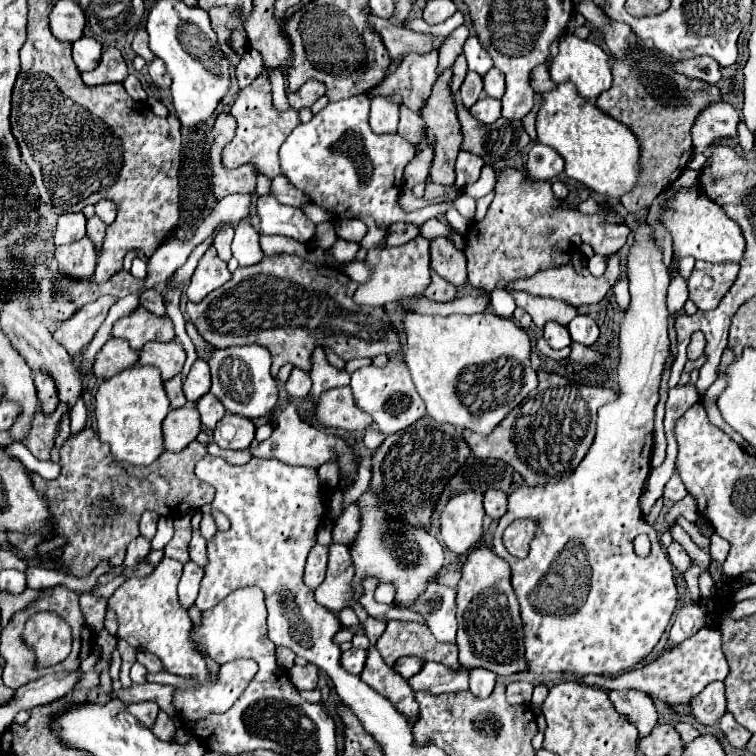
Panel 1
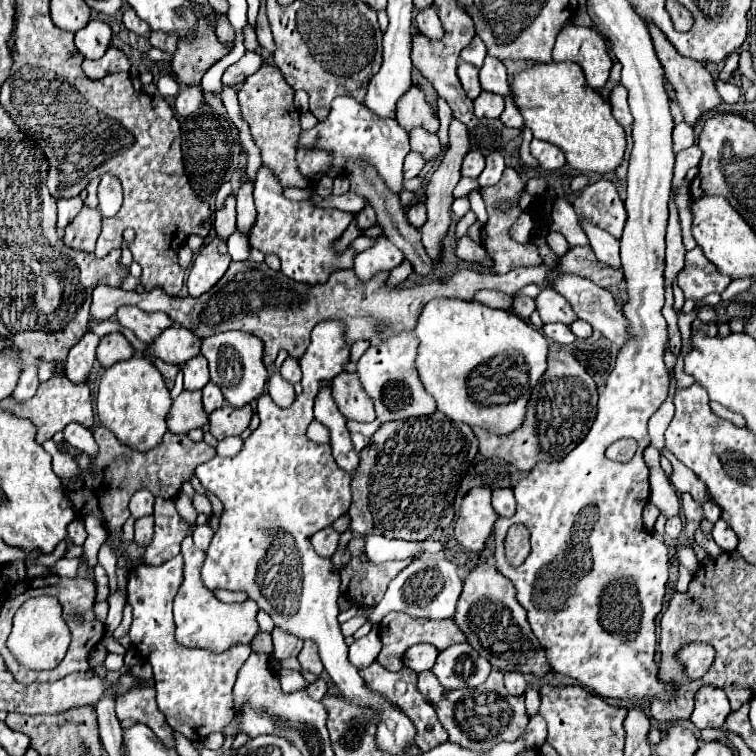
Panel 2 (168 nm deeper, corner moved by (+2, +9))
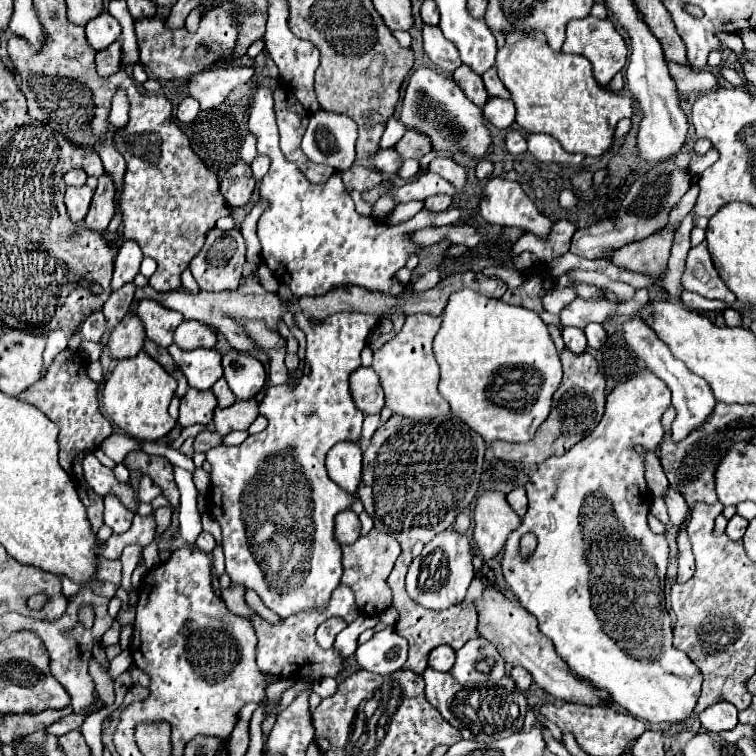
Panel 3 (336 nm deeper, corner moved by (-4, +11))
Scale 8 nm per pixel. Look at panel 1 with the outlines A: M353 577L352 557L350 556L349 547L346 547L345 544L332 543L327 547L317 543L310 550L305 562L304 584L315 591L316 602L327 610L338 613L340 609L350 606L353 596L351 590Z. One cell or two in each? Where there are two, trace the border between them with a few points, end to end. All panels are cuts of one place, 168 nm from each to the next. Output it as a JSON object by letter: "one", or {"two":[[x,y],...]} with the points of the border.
{"A":{"two":[[328,547],[325,576],[315,590]]}}

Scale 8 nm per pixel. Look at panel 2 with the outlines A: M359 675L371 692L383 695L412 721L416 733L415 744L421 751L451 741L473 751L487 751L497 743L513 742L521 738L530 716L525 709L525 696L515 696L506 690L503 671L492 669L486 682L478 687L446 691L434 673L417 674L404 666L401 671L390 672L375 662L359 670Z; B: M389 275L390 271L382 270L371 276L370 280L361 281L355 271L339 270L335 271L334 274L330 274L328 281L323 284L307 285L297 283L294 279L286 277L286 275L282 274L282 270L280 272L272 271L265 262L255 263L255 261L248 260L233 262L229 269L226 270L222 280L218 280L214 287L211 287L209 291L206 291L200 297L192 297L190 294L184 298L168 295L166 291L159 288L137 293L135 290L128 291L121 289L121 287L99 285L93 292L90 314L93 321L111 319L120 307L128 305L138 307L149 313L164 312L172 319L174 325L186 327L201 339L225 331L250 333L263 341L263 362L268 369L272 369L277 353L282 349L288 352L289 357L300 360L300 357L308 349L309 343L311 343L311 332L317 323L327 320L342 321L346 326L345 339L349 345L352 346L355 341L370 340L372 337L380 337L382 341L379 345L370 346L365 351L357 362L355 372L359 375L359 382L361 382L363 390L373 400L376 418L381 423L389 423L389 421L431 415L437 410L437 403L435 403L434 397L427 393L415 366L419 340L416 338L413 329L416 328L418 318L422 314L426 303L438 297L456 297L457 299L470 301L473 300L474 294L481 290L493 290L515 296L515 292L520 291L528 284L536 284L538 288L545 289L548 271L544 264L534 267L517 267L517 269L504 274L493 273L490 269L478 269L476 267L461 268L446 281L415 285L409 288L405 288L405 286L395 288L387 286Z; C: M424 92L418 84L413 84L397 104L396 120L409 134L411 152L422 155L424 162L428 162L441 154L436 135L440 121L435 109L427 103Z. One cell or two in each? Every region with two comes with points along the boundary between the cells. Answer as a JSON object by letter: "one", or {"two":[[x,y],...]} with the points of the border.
{"A":{"two":[[418,674],[417,688],[434,709],[439,723],[448,736],[448,740]]},"B":{"two":[[412,330],[401,330],[382,341]]},"C":{"two":[[410,134],[417,126],[422,126],[435,134]]}}

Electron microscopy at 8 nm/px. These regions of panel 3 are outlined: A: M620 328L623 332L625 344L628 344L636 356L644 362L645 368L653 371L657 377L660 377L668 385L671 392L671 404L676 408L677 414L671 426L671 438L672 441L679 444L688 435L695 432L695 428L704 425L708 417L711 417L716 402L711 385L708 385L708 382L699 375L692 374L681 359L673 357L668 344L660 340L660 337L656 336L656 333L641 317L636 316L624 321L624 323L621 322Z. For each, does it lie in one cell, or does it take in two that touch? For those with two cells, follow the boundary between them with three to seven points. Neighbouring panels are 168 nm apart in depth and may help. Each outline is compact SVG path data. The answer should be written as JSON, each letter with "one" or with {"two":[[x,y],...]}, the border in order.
{"A":"one"}

